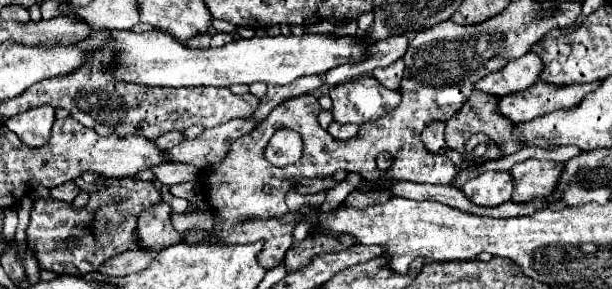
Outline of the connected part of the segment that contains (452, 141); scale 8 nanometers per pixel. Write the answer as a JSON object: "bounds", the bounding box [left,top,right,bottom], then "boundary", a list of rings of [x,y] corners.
{"bounds":[445,92,527,156],"boundary":[[[473,92],[471,94],[471,100],[467,100],[465,108],[461,108],[451,120],[449,120],[449,132],[445,132],[445,142],[449,148],[453,150],[463,150],[463,144],[469,140],[471,134],[477,134],[477,132],[483,132],[487,134],[491,140],[495,140],[495,144],[499,146],[499,150],[503,152],[503,156],[509,156],[509,154],[515,154],[519,152],[521,148],[525,148],[527,144],[519,144],[519,140],[515,138],[513,134],[515,130],[515,124],[503,116],[499,112],[499,98],[493,96],[493,94],[485,94],[485,92]]]}

